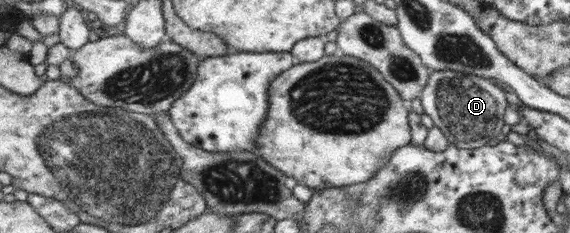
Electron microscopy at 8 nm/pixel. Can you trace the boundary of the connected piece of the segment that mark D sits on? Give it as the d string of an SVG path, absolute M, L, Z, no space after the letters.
M454 70L429 71L427 84L420 91L417 97L421 103L423 112L431 118L435 127L447 139L449 145L462 145L463 148L479 148L487 145L491 138L495 138L501 132L503 126L503 112L507 108L505 96L501 92L501 87L497 88L491 84L489 79L477 78L477 76L460 73Z

